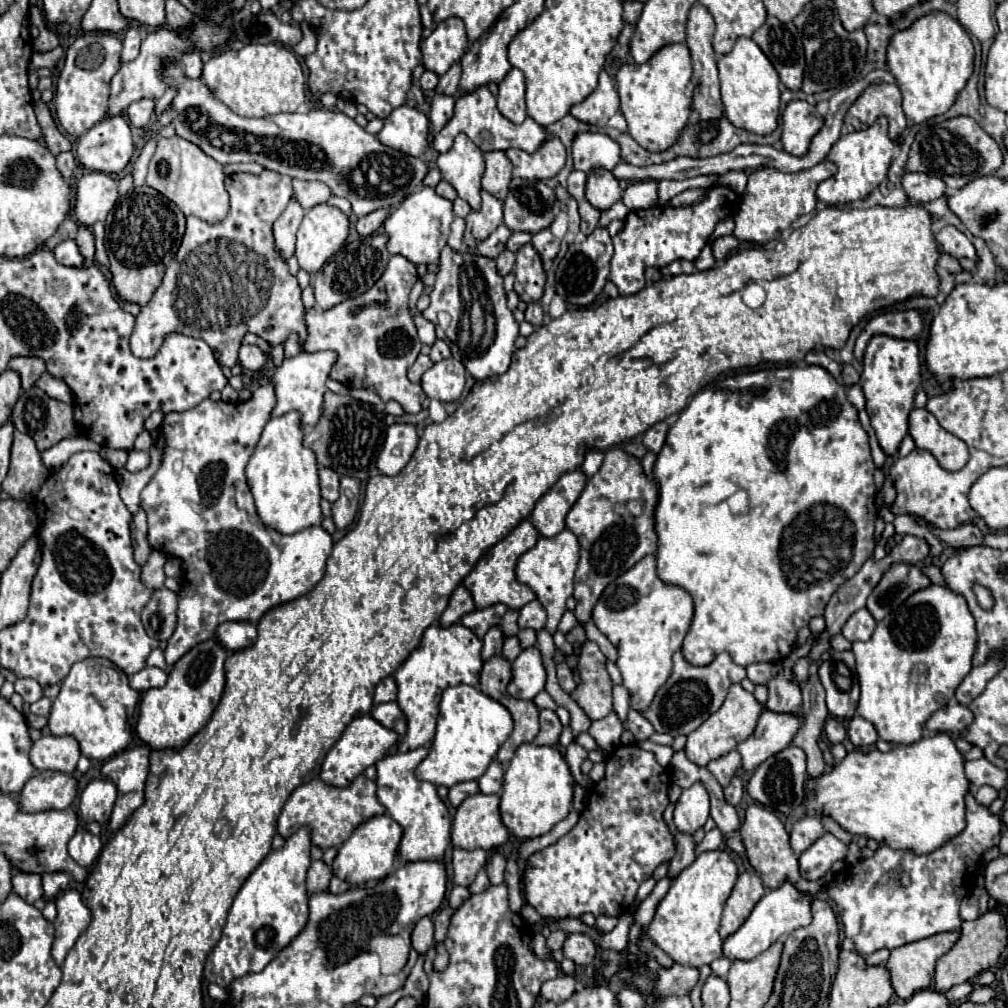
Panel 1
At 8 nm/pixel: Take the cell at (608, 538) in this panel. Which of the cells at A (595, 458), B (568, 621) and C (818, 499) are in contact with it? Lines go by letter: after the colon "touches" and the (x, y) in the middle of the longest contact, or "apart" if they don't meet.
A: touches (599, 467)
B: touches (576, 617)
C: touches (653, 514)

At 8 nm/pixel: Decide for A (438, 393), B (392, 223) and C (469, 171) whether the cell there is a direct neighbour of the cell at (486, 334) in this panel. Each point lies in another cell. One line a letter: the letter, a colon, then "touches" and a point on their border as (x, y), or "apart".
A: touches (461, 362)
B: touches (440, 253)
C: apart

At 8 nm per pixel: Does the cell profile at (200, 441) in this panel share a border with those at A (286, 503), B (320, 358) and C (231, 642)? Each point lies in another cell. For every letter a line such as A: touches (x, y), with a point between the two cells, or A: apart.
A: touches (253, 497)
B: touches (274, 395)
C: touches (232, 621)

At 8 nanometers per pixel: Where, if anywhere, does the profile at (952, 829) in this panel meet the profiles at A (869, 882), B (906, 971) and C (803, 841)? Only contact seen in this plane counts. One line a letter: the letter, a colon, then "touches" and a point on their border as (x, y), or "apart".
A: touches (939, 847)
B: apart
C: touches (811, 812)

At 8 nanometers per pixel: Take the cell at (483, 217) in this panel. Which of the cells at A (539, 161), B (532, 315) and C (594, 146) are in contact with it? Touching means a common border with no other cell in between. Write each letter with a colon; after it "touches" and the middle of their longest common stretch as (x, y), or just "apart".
A: apart
B: apart
C: apart

